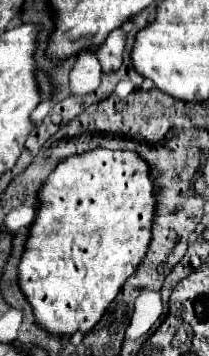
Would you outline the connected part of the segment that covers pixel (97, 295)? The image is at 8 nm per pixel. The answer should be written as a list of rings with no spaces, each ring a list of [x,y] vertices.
[[[95,148],[59,162],[37,198],[37,216],[29,228],[25,252],[19,262],[19,288],[35,312],[35,322],[49,334],[71,336],[75,332],[89,332],[147,254],[155,214],[149,166],[137,152]]]

